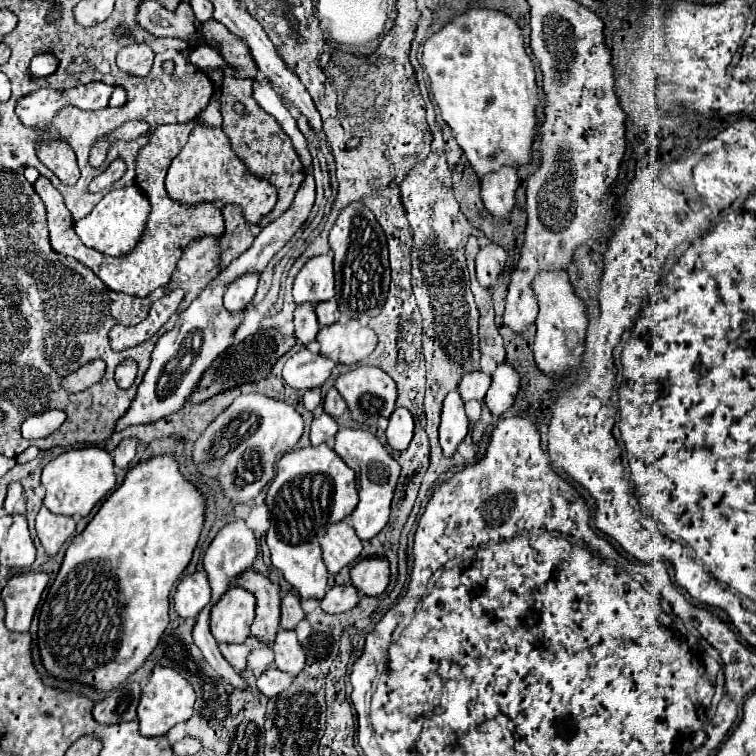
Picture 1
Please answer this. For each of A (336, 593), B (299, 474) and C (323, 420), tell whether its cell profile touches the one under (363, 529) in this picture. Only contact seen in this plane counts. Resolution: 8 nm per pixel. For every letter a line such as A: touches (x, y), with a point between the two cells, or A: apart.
A: apart
B: touches (355, 477)
C: touches (334, 436)

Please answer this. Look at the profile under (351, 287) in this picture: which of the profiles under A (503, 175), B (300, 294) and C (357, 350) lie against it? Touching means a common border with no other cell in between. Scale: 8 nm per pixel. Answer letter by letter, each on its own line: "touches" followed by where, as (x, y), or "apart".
A: apart
B: touches (332, 262)
C: touches (351, 318)

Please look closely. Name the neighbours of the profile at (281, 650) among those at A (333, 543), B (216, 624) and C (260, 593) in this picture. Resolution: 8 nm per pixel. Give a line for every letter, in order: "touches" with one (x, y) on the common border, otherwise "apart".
A: apart
B: apart
C: touches (275, 636)

